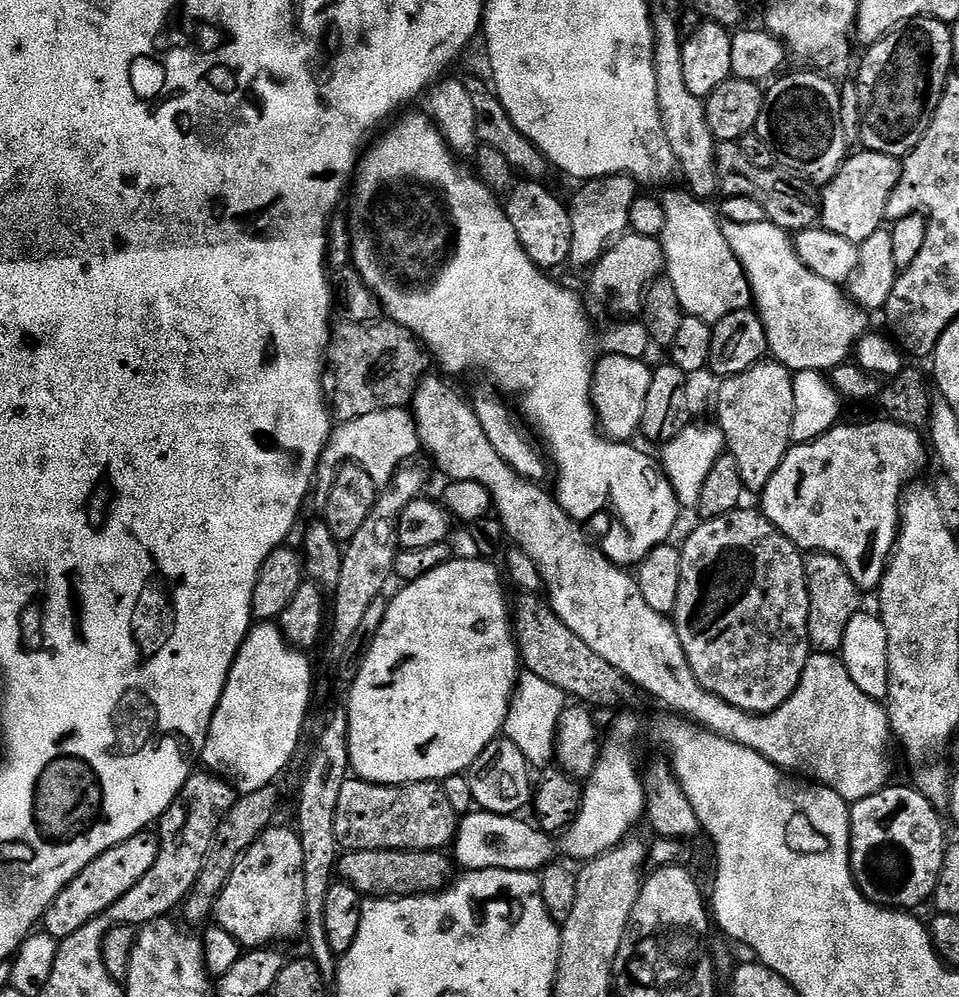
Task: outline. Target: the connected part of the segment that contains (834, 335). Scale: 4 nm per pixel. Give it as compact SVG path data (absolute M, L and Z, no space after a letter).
M725 223L723 230L752 287L754 310L766 332L771 359L786 365L793 374L827 373L845 363L869 331L869 313L854 306L841 285L818 278L806 267L798 258L793 237L778 225Z

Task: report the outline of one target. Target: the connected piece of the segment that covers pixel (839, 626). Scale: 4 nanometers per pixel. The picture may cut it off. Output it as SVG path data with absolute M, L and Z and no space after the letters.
M813 552L804 556L804 569L810 598L808 615L808 643L813 653L836 654L844 647L846 626L856 612L861 611L862 593L859 586L850 578L846 566L838 558L825 552Z

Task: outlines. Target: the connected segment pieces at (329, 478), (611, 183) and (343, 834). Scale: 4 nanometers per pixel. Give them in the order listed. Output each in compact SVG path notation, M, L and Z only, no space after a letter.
M387 408L374 414L362 414L362 418L346 420L333 427L320 455L314 484L317 489L321 488L321 493L328 493L332 489L336 471L345 462L351 462L362 466L362 470L374 478L377 489L383 490L396 477L396 473L409 462L415 461L412 459L421 455L421 452L420 440L416 437L414 421L408 408Z
M603 176L597 180L585 180L570 199L570 254L568 255L571 267L591 269L592 265L608 251L610 245L617 238L629 231L628 219L630 206L634 206L638 195L638 185L631 176Z
M349 778L342 786L338 808L334 810L334 834L344 850L444 850L455 841L458 817L450 806L443 787L431 780L417 784L371 784L368 780Z

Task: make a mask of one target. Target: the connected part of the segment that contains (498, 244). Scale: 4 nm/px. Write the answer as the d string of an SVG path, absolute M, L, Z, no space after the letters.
M412 112L409 114L409 116L404 116L401 115L399 119L395 121L387 129L389 130L388 133L385 134L384 137L381 138L380 141L377 142L376 145L373 146L372 149L369 147L367 151L363 153L362 156L362 163L357 167L355 173L354 173L354 179L350 185L350 200L352 196L352 228L351 228L351 236L350 236L350 264L351 267L355 268L356 273L360 275L362 278L362 282L366 282L366 286L371 290L372 295L376 297L377 300L380 301L380 307L382 309L383 315L387 317L387 319L390 319L394 321L395 324L400 324L406 331L411 332L413 336L416 337L417 340L420 341L421 344L424 345L425 349L430 353L431 359L433 361L436 360L438 363L440 363L440 368L439 371L441 373L444 372L449 372L444 373L447 374L449 377L452 376L460 376L463 374L463 372L485 372L486 375L488 376L493 376L494 379L497 380L498 383L501 384L502 387L505 388L506 391L508 392L516 392L516 396L518 399L520 399L520 408L519 411L522 413L524 411L524 416L523 419L526 421L528 419L528 424L527 427L531 429L533 433L541 441L542 439L545 440L546 443L548 443L548 448L547 451L550 453L550 460L552 463L552 460L554 463L556 463L556 488L554 487L554 495L557 500L560 501L560 505L564 507L564 513L567 514L568 516L571 516L573 520L577 522L585 522L584 520L588 520L591 518L591 516L596 516L599 514L599 512L604 512L607 510L608 507L611 506L612 504L612 512L614 515L616 515L616 525L613 526L612 532L613 536L609 538L608 540L608 548L606 547L606 555L609 560L612 561L614 564L619 564L621 566L636 566L639 565L641 560L645 560L648 555L650 554L650 550L654 550L658 545L660 544L666 544L669 543L670 537L668 536L671 534L672 531L675 530L676 528L676 519L679 518L680 515L682 515L682 509L680 507L680 503L676 501L676 495L674 494L674 490L672 489L672 484L668 480L667 476L664 475L663 471L658 467L657 461L655 459L652 460L650 457L647 456L646 453L644 452L639 452L638 449L636 448L631 448L633 445L628 442L617 442L614 440L609 440L605 438L599 427L598 427L598 421L596 419L596 411L592 409L592 375L594 374L594 370L596 369L596 361L598 359L598 351L596 352L596 340L594 337L592 337L592 328L590 325L588 325L588 312L586 309L584 309L584 304L585 301L582 299L580 301L580 296L576 292L571 292L570 289L568 288L563 288L562 285L559 284L558 281L556 280L551 280L549 273L545 271L545 269L538 267L536 263L534 263L533 260L529 258L529 256L526 254L526 250L522 250L522 242L518 242L518 234L514 234L514 226L510 226L510 218L508 217L508 213L506 211L505 205L503 203L500 204L497 198L497 195L492 191L492 189L487 188L485 184L480 181L471 171L468 172L466 169L463 168L461 161L458 159L457 155L455 152L452 151L451 148L448 147L448 144L444 141L444 135L440 133L439 128L436 127L435 123L427 115L424 116L420 112Z

